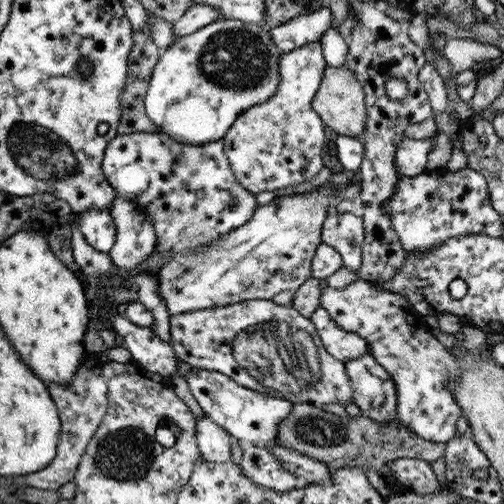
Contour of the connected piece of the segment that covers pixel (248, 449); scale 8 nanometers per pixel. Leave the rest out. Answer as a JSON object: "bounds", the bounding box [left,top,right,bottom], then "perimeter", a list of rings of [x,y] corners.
{"bounds":[238,445,297,492],"perimeter":[[[244,445],[242,461],[238,464],[242,472],[250,478],[253,483],[262,485],[266,490],[274,492],[287,492],[296,489],[297,476],[284,468],[284,465],[271,452],[254,445]]]}

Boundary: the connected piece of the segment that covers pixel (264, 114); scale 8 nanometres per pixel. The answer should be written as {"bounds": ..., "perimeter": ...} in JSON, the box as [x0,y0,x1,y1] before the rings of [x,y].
{"bounds":[223,42,327,195],"perimeter":[[[319,42],[282,53],[276,92],[266,102],[246,109],[223,136],[226,160],[230,162],[239,185],[246,190],[256,195],[258,192],[274,192],[296,186],[312,180],[324,168],[322,148],[326,144],[325,124],[311,102],[327,65]]]}

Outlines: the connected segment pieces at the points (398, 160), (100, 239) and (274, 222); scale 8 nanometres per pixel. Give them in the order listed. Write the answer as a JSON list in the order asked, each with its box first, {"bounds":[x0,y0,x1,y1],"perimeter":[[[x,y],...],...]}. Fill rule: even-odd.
[{"bounds":[394,138,432,177],"perimeter":[[[431,138],[414,140],[402,139],[395,148],[394,165],[402,177],[414,177],[426,172],[428,152],[432,150]]]},{"bounds":[78,210,116,253],"perimeter":[[[108,210],[82,211],[78,227],[85,241],[98,250],[108,253],[112,250],[116,240],[116,227]]]},{"bounds":[157,171,362,316],"perimeter":[[[356,171],[349,178],[349,183],[339,189],[333,187],[333,182],[329,180],[304,194],[275,197],[271,203],[260,205],[246,224],[231,230],[228,234],[223,234],[217,240],[199,248],[177,252],[173,256],[168,255],[168,258],[163,259],[157,268],[159,295],[161,300],[165,300],[168,312],[174,316],[244,301],[270,300],[279,292],[296,291],[312,277],[311,262],[317,246],[321,243],[322,223],[330,212],[329,198],[335,196],[337,200],[355,200],[362,192],[362,185],[362,175]]]}]

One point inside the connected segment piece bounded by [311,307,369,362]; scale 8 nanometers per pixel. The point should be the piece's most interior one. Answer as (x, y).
(341, 344)

